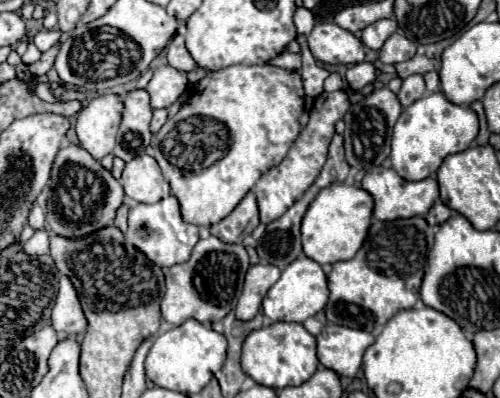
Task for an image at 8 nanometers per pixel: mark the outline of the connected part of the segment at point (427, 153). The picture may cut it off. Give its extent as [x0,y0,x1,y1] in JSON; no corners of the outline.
[392,91,478,181]

